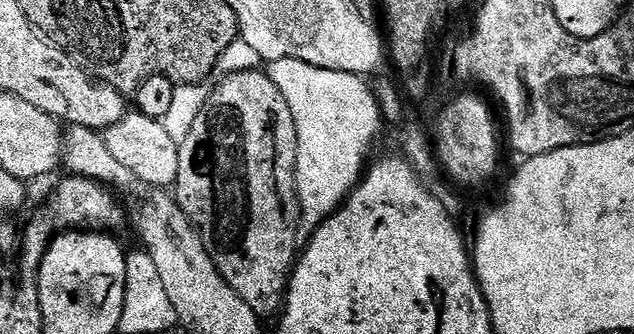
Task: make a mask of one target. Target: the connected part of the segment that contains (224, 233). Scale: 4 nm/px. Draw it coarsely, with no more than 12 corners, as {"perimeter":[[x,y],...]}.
{"perimeter":[[259,68],[219,78],[174,196],[222,279],[279,314],[296,128]]}

